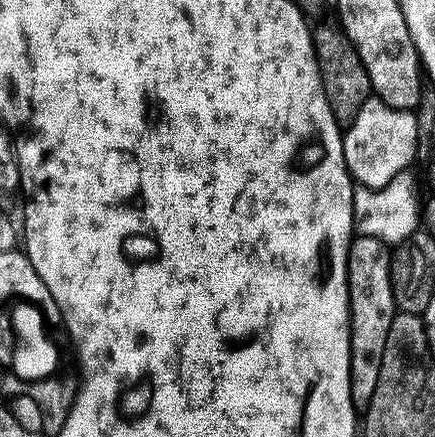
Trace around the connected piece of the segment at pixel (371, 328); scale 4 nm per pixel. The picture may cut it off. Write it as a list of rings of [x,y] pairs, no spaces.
[[[364,235],[349,242],[345,274],[349,292],[349,382],[354,410],[364,411],[375,383],[379,383],[379,367],[383,363],[383,347],[387,347],[387,331],[391,331],[397,304],[391,291],[389,275],[390,250],[384,241]]]

